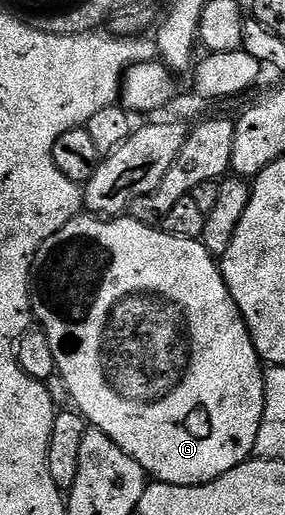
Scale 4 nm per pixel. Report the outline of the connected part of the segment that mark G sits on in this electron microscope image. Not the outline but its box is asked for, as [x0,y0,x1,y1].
[31,215,265,485]

